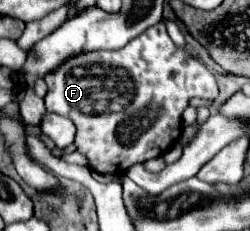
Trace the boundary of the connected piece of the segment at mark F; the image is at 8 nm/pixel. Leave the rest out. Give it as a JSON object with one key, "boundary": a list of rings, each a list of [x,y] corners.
{"boundary":[[[163,21],[143,31],[123,49],[75,55],[73,59],[69,59],[69,63],[63,63],[61,69],[45,75],[45,83],[49,87],[45,95],[47,111],[63,115],[75,123],[77,151],[89,159],[93,171],[103,175],[125,175],[125,171],[135,163],[143,163],[169,151],[181,137],[181,113],[185,111],[189,101],[193,97],[219,95],[215,75],[187,49],[177,47],[169,39]]]}

